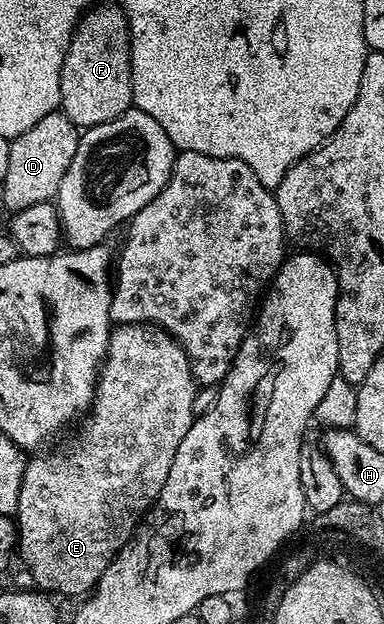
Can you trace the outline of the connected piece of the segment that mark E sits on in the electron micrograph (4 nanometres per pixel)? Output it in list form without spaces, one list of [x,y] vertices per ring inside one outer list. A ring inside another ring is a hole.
[[[123,322],[111,329],[106,357],[99,369],[98,383],[94,388],[94,400],[88,411],[88,417],[85,419],[85,421],[87,420],[86,431],[63,454],[35,453],[27,461],[24,468],[16,511],[16,521],[18,523],[17,553],[20,555],[20,558],[22,554],[22,562],[26,565],[26,570],[30,573],[31,580],[35,582],[31,583],[39,591],[49,592],[51,595],[82,594],[81,596],[86,596],[93,590],[95,584],[100,580],[100,576],[108,568],[110,561],[122,551],[126,541],[138,529],[138,524],[142,521],[146,511],[153,506],[156,499],[160,496],[160,488],[164,488],[164,480],[168,480],[168,472],[172,468],[172,460],[176,460],[176,448],[180,448],[180,440],[184,440],[184,436],[188,436],[188,428],[192,428],[194,423],[196,417],[194,401],[198,398],[198,390],[200,391],[200,384],[194,378],[194,373],[184,348],[167,330],[145,322]]]

